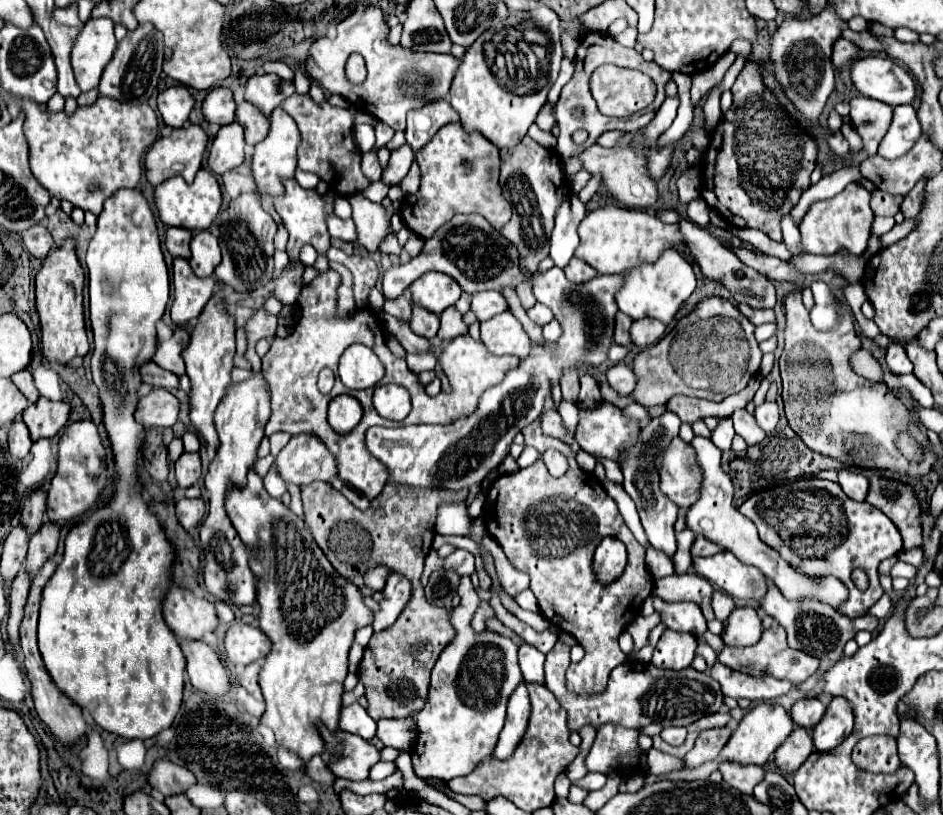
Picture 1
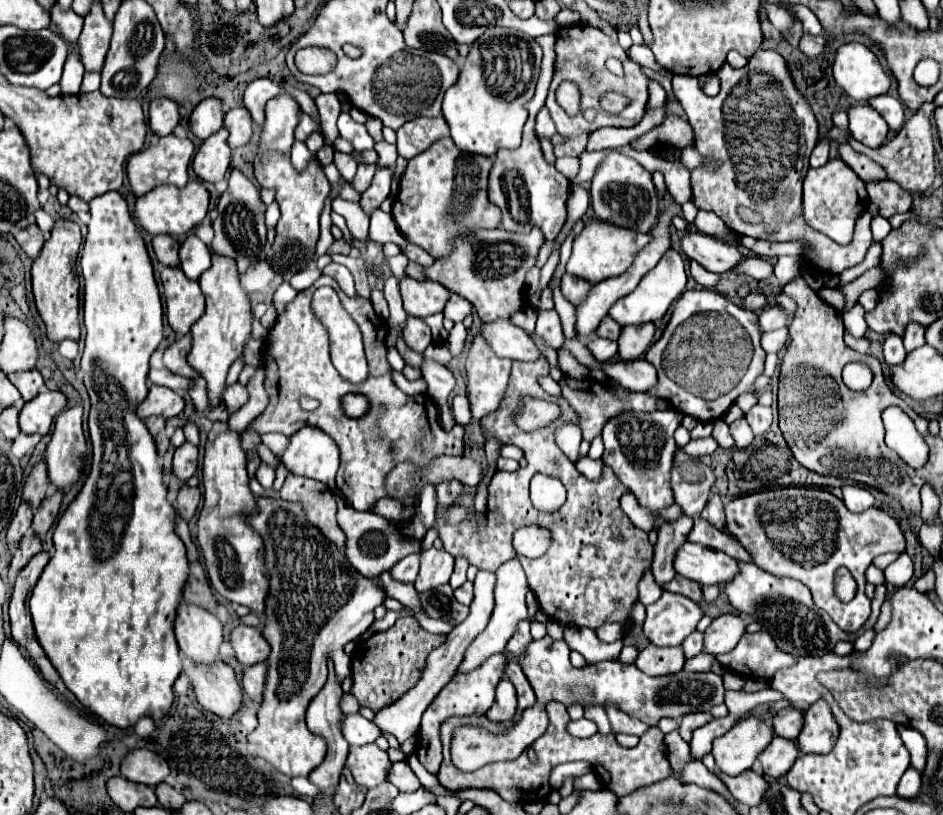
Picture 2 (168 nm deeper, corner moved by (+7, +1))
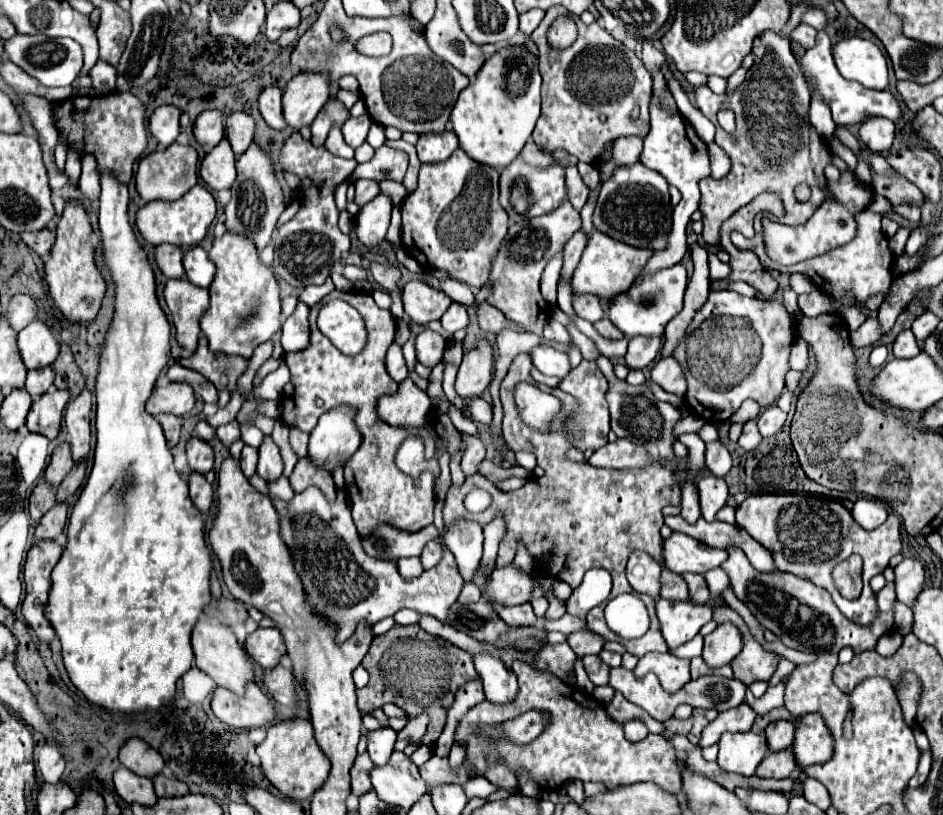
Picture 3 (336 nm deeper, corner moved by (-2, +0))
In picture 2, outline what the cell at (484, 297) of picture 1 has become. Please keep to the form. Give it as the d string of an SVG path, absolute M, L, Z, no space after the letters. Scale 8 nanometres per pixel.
M452 292L450 300L446 302L446 306L444 306L444 310L442 310L444 318L450 318L452 322L462 322L470 312L472 312L470 302L466 302L462 296L458 296L458 294L454 294L454 292Z

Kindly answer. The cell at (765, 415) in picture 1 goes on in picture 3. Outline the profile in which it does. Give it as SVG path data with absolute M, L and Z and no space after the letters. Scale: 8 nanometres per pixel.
M775 403L771 407L765 407L761 411L761 415L757 417L757 425L759 425L761 435L763 437L775 435L781 429L781 425L785 423L785 417L787 417L787 413L783 413Z

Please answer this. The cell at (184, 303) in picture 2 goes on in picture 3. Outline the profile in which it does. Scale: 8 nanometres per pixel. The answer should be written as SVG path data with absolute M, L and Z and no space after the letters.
M169 279L165 285L165 301L173 315L179 345L193 353L201 333L201 315L205 315L209 307L209 291L187 279Z

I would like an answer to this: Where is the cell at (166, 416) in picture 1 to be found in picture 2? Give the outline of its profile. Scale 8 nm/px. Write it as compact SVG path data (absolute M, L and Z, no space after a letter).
M150 386L146 400L138 406L138 416L142 420L148 416L172 418L172 416L178 416L182 408L184 408L184 400L174 390L162 388L162 386Z

